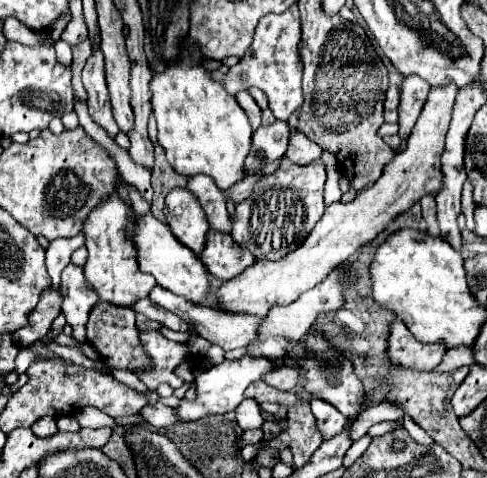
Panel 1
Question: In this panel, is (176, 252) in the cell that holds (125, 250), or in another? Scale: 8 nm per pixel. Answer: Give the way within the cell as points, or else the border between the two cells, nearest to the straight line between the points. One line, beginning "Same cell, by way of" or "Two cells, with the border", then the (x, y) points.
Two cells, with the border (136, 220), (137, 227), (133, 240), (138, 250), (139, 268), (141, 272), (154, 276), (157, 285)

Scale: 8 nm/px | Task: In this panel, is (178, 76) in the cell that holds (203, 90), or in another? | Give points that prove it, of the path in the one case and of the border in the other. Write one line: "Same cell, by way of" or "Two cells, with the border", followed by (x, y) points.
Same cell, by way of (191, 84)

